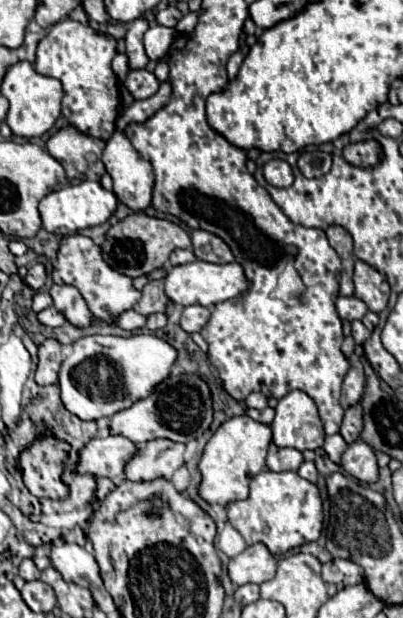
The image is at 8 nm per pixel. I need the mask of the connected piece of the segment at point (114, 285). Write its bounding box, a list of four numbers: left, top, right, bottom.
[51,235,141,323]

